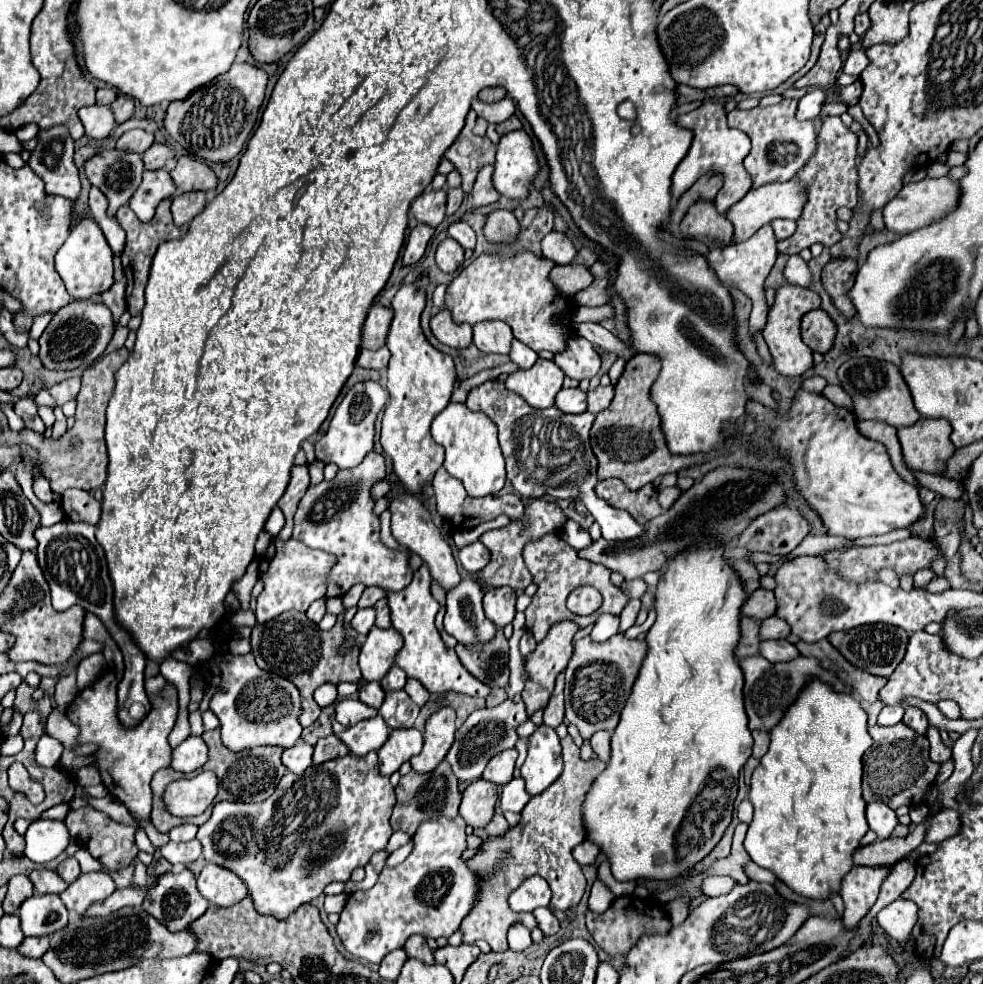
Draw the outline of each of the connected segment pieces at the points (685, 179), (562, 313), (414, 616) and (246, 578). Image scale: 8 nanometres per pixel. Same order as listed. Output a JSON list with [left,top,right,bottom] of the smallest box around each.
[[672,102,752,212],[446,252,576,352],[388,564,490,698],[232,560,258,610]]

